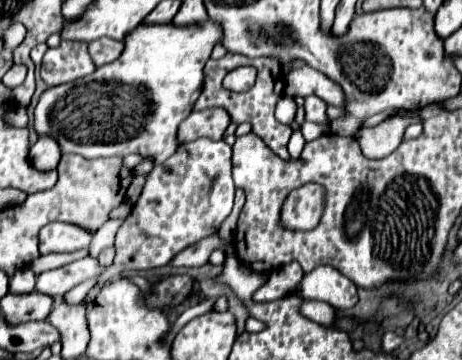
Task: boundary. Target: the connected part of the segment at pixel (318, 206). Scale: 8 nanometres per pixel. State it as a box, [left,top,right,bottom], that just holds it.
[282,185,324,229]

